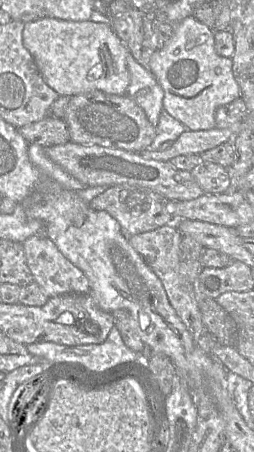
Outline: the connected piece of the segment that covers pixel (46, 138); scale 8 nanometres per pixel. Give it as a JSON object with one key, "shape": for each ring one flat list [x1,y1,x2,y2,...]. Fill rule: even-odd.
{"shape":[[46,116,16,129,28,144,36,143,49,147,69,141,68,127,62,118]]}

